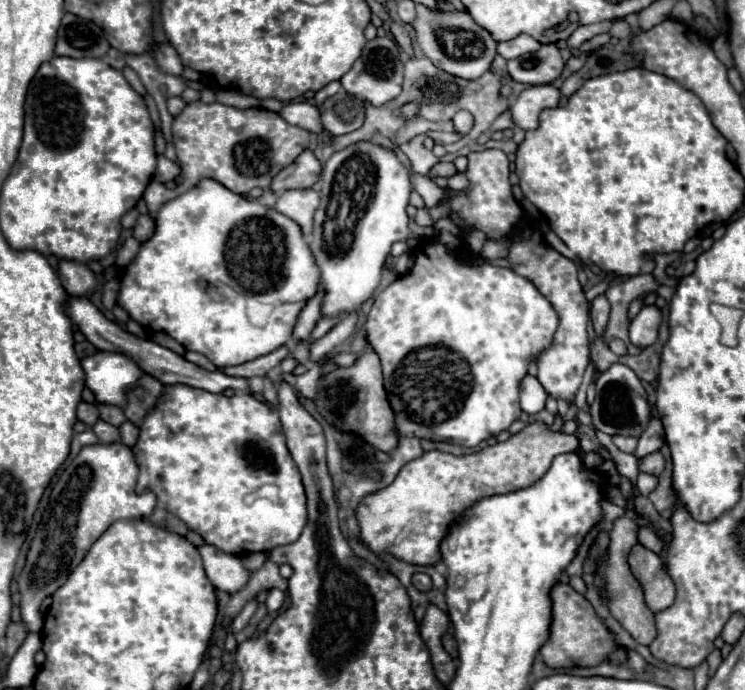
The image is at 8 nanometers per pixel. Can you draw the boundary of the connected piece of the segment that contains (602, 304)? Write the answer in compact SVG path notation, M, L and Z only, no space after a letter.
M598 296L596 300L592 300L592 308L590 308L590 318L592 318L592 324L594 324L594 332L598 336L602 336L606 324L608 324L608 318L610 318L610 302L606 300L606 296Z

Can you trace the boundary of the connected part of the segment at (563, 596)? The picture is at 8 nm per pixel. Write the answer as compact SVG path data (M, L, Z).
M556 582L550 590L552 598L552 622L550 622L550 636L540 648L542 660L550 668L570 668L570 666L596 666L604 660L610 662L624 662L626 652L616 650L614 636L604 628L600 618L594 614L592 606L584 600L582 594L578 594L568 584Z

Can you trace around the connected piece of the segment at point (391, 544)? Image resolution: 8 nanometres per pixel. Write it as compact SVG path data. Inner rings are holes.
M528 424L506 442L488 446L476 454L452 456L446 452L426 452L406 464L398 478L368 496L356 508L360 538L374 554L392 554L408 564L434 564L440 560L440 540L452 520L480 498L524 490L536 484L550 468L554 456L578 450L578 438L564 432L550 434L544 424Z

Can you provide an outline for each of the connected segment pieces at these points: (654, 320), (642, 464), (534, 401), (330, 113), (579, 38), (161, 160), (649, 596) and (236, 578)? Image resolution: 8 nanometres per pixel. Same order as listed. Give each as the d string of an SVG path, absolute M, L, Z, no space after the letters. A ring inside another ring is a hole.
M644 306L630 324L630 342L638 348L652 346L658 336L660 318L662 314L656 306Z
M660 452L648 454L646 458L642 458L638 462L638 470L646 472L646 474L652 474L652 476L658 476L664 470L664 458L662 458L662 454Z
M524 376L522 380L522 392L520 392L520 408L522 412L526 412L528 416L534 416L538 412L544 410L546 404L546 392L542 388L542 384L538 384L538 378L534 376Z
M338 92L324 100L320 110L320 120L326 132L332 136L342 136L354 132L364 122L364 102L348 92Z
M604 20L604 22L596 22L596 24L582 26L582 28L578 28L578 30L568 38L568 44L570 44L570 46L574 46L574 48L578 48L582 42L586 42L586 40L594 38L596 34L608 32L608 30L612 28L612 24L614 24L612 20Z
M158 156L158 168L154 172L154 180L156 182L170 182L176 180L180 176L180 166L172 160L168 160L166 156Z
M636 544L630 550L628 564L630 564L634 576L638 578L638 582L642 584L646 606L652 612L660 612L674 602L676 588L674 588L672 578L664 572L658 554Z
M204 544L198 550L204 560L206 576L214 584L216 590L224 590L228 594L234 594L248 584L252 572L242 564L240 556L226 554L210 544Z

